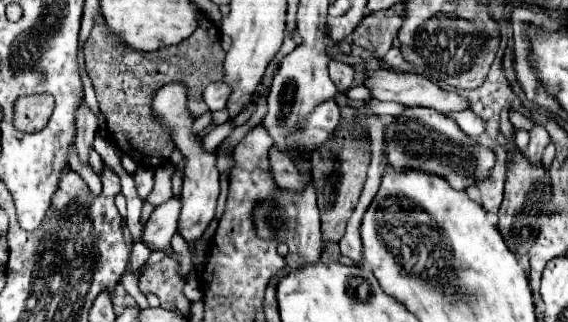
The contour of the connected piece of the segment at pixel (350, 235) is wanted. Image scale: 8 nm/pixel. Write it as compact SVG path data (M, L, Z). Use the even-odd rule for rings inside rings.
M363 193L359 205L355 207L355 211L353 211L353 215L351 215L351 219L347 223L347 231L345 231L343 239L339 241L341 253L347 255L347 257L351 257L353 261L361 261L361 257L363 257L363 253L361 253L361 237L359 237L359 225L361 225L361 217L363 217L363 213L367 209L369 197L371 195Z

